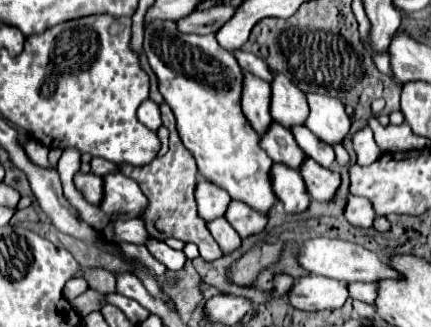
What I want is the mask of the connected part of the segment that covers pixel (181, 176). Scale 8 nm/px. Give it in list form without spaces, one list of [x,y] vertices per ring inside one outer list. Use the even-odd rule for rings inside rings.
[[[161,103],[159,109],[161,109],[161,121],[169,129],[169,151],[163,157],[155,157],[149,165],[143,165],[141,169],[133,169],[133,165],[125,165],[125,163],[121,163],[117,167],[123,175],[127,175],[139,183],[141,191],[145,193],[145,197],[149,201],[145,211],[141,213],[141,219],[143,219],[145,229],[151,239],[165,241],[169,237],[175,237],[185,243],[195,243],[205,261],[215,261],[223,253],[221,253],[217,241],[211,237],[205,221],[197,215],[197,203],[195,203],[197,165],[193,161],[193,155],[185,149],[185,145],[181,145],[181,139],[177,137],[177,129],[175,129],[175,121],[173,121],[173,113],[171,113],[169,105]]]

